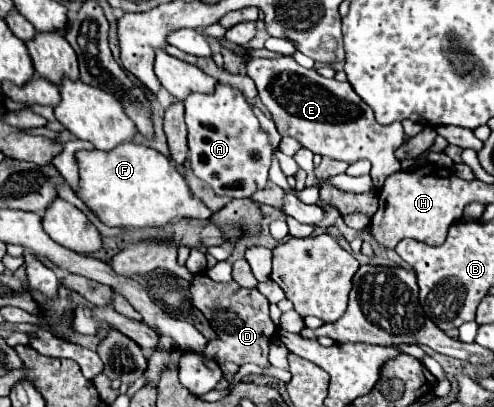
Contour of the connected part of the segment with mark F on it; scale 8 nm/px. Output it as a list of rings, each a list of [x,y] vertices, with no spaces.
[[[122,143],[112,151],[78,151],[78,191],[84,205],[108,227],[164,227],[176,217],[206,221],[214,213],[198,201],[172,161],[156,149]]]

